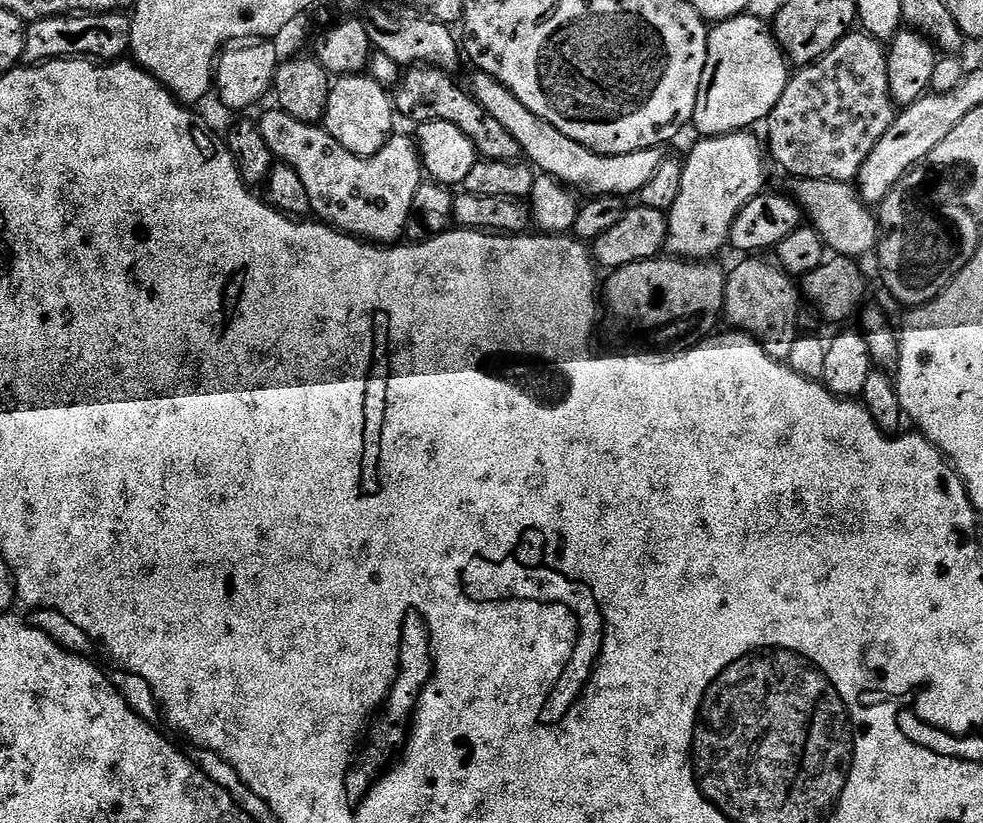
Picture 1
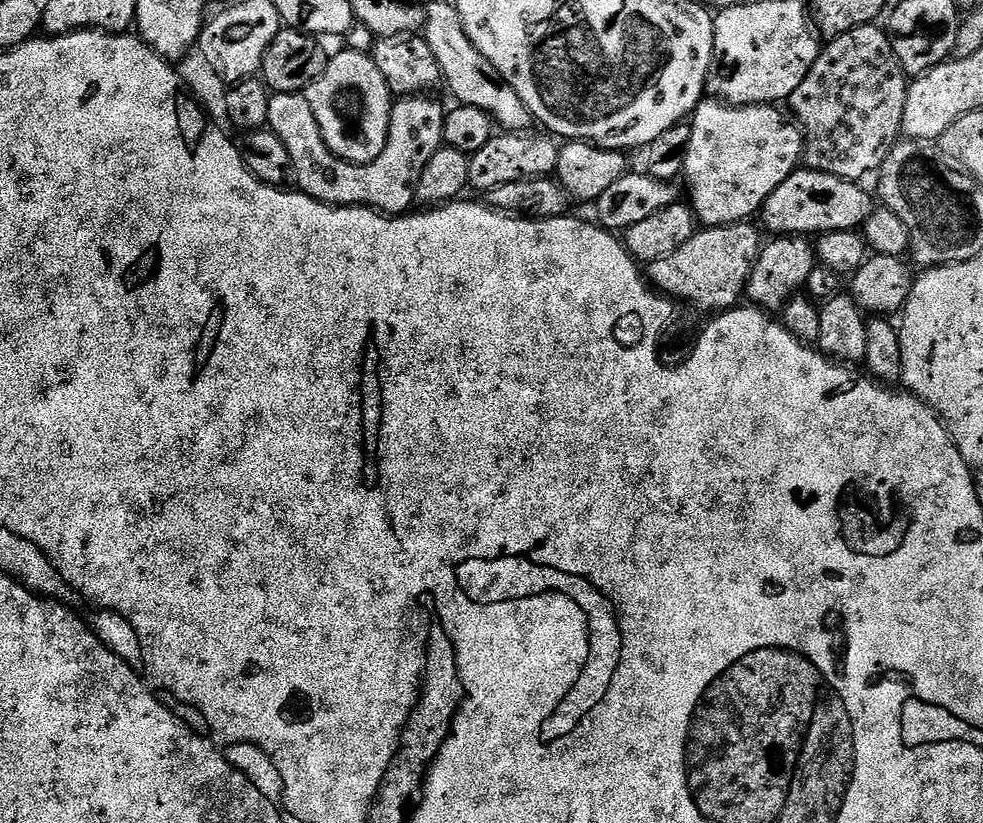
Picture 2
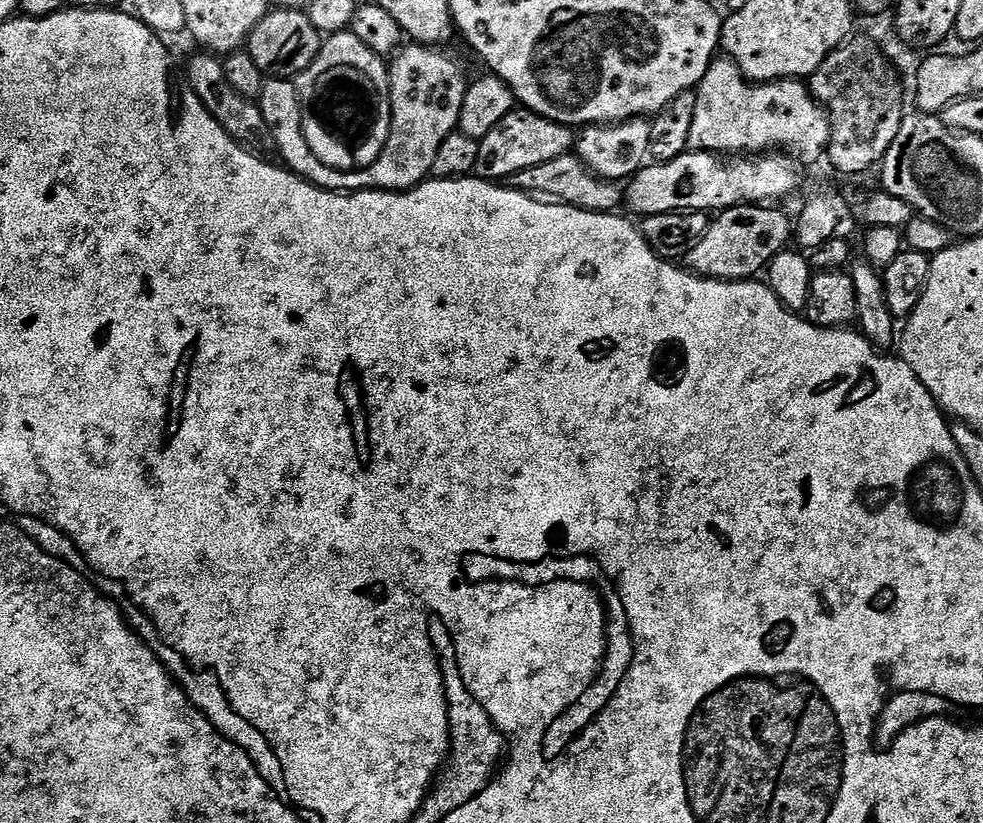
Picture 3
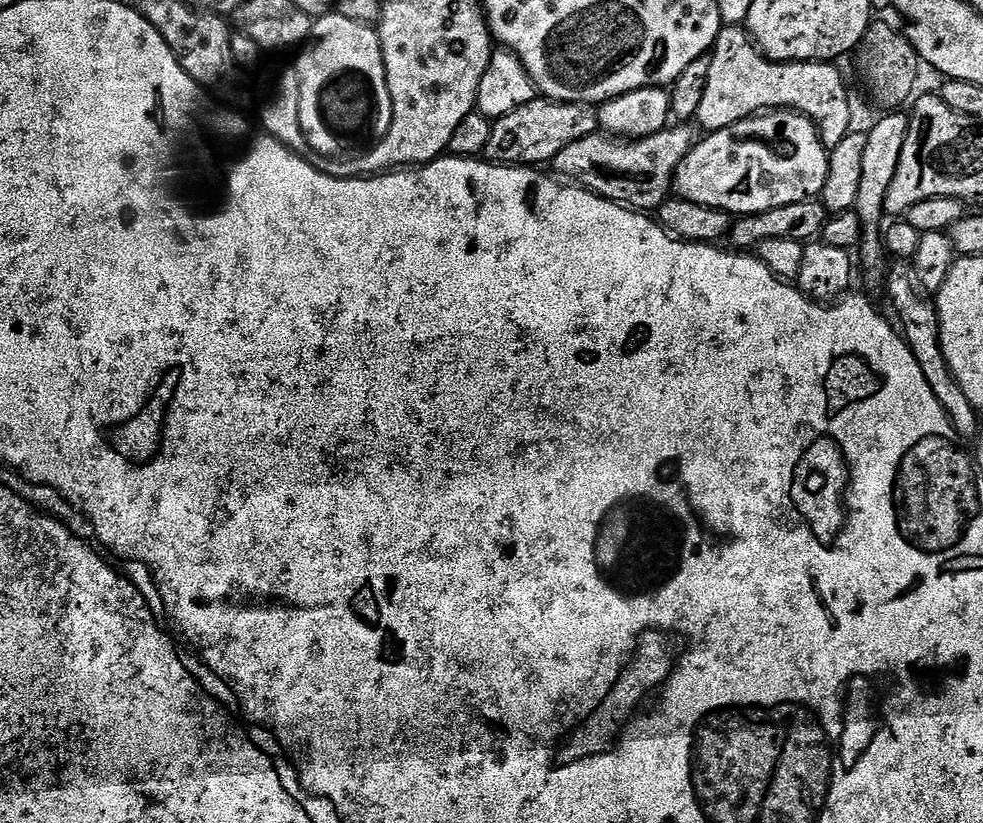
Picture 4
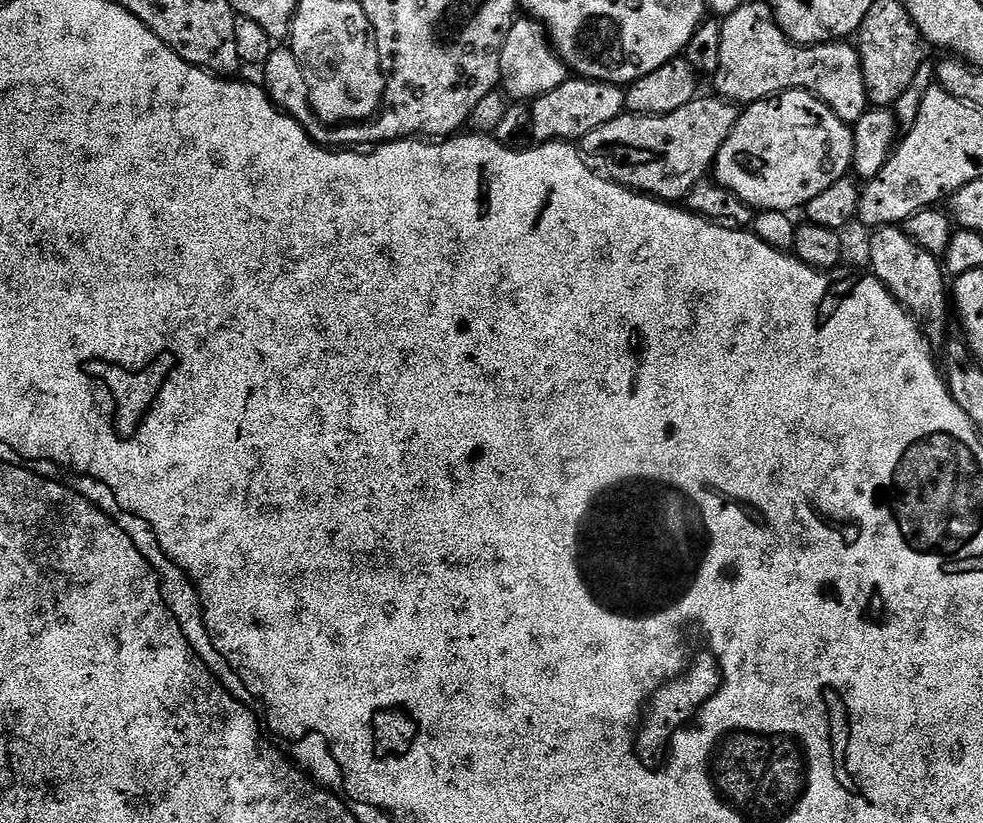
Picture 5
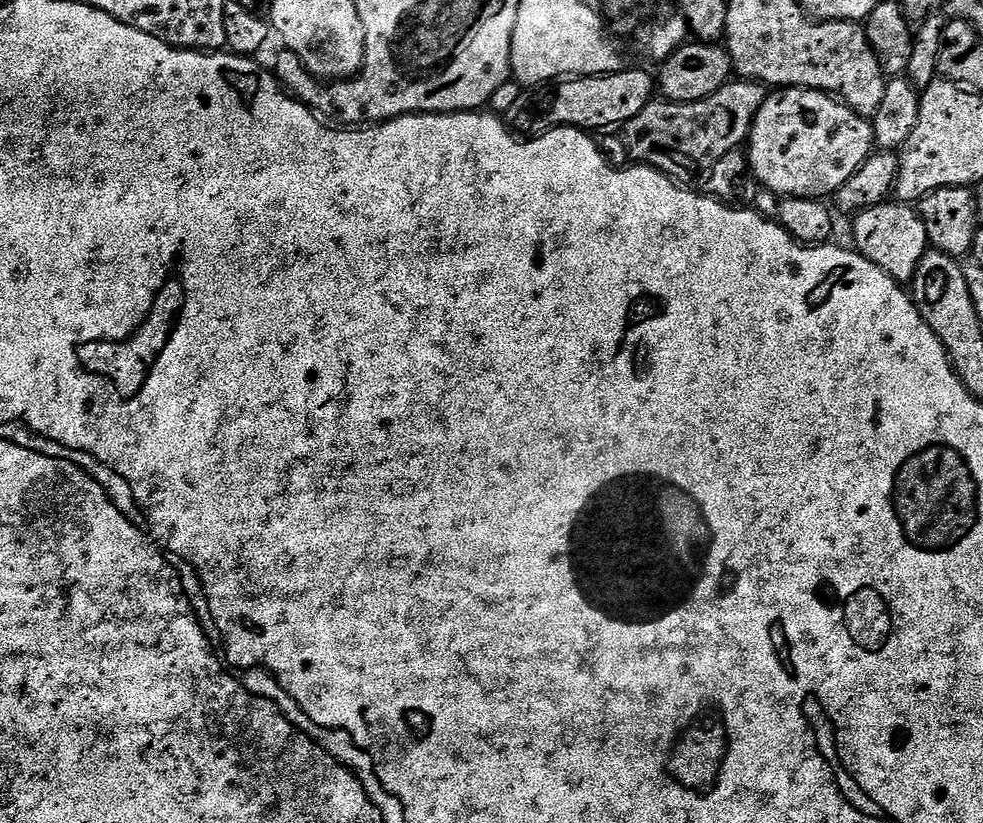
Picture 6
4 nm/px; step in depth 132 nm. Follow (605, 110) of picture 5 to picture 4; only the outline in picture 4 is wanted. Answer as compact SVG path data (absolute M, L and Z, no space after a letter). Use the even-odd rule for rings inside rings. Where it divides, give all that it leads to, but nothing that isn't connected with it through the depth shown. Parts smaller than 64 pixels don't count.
M547 98L531 100L526 102L526 106L518 106L518 110L493 123L490 142L486 142L484 156L494 164L547 165L560 151L566 150L570 142L597 135L600 123L596 113L597 109L590 104L563 104Z

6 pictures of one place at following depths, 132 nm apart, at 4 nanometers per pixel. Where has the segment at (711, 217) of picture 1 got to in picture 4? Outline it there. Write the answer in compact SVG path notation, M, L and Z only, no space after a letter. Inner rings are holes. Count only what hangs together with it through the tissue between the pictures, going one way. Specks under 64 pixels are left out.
M721 27L718 38L716 39L716 45L712 48L711 53L712 61L710 62L710 79L706 81L706 94L702 98L702 106L698 106L698 114L695 118L697 125L701 124L704 127L705 133L717 132L722 130L726 126L734 126L738 122L742 122L746 118L751 116L759 116L769 110L791 110L793 112L800 112L804 116L809 116L812 119L813 124L816 125L817 130L820 131L820 140L824 143L825 148L831 149L834 146L838 146L838 142L842 142L842 138L846 138L848 132L853 131L854 124L852 124L852 100L848 97L848 88L844 85L844 76L836 69L835 63L827 60L789 60L787 62L783 60L769 60L759 48L756 47L755 40L748 35L747 31L743 27Z

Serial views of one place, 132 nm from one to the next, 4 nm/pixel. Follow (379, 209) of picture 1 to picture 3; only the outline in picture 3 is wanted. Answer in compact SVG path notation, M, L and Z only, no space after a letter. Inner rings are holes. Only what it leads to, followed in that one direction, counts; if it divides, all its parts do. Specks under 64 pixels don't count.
M409 43L401 47L390 64L392 81L392 125L386 146L368 168L355 172L339 172L326 166L310 150L306 134L302 130L302 106L295 83L288 78L265 79L258 97L262 118L274 134L276 152L281 156L283 167L293 176L309 180L328 192L408 192L417 188L432 176L434 158L442 142L457 131L462 114L462 98L470 80L464 77L464 68L443 47Z

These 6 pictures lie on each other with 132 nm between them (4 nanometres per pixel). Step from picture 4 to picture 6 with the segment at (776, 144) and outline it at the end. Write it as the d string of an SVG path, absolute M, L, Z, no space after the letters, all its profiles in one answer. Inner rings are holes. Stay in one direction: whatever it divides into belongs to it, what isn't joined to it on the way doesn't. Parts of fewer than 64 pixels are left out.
M782 88L765 95L752 123L752 133L746 141L746 151L751 175L761 189L772 192L777 198L828 198L872 155L872 121L869 117L859 116L853 108L849 108L835 96L818 91L817 88Z

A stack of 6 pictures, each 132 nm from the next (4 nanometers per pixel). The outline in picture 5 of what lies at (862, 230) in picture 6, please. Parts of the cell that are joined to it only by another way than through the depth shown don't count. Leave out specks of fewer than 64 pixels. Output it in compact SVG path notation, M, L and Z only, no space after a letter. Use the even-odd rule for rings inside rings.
M889 226L871 233L869 262L871 275L881 280L888 293L916 319L929 345L943 345L949 335L950 284L938 257L922 250L914 238L904 233L903 227Z

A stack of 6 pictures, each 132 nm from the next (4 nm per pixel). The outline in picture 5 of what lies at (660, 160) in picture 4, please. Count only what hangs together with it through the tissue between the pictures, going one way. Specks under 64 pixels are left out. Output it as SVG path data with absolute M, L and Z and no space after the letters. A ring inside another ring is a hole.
M712 96L705 100L694 99L682 106L682 110L674 110L665 116L625 114L614 118L614 122L606 122L606 126L598 126L598 130L590 130L590 134L578 141L580 157L584 159L586 166L590 166L590 170L599 172L615 184L631 188L633 192L643 192L646 196L654 196L665 202L683 201L698 181L705 179L713 171L718 150L722 150L726 138L730 138L736 125L737 105Z

